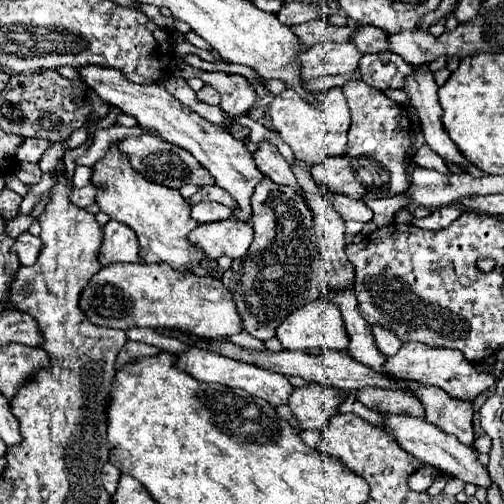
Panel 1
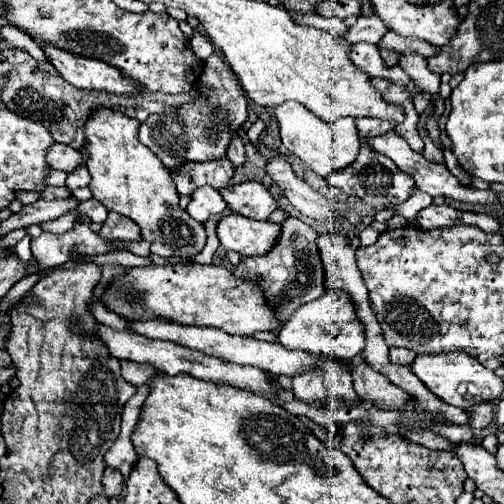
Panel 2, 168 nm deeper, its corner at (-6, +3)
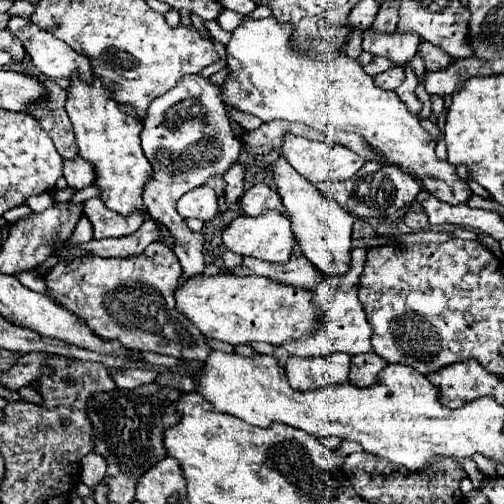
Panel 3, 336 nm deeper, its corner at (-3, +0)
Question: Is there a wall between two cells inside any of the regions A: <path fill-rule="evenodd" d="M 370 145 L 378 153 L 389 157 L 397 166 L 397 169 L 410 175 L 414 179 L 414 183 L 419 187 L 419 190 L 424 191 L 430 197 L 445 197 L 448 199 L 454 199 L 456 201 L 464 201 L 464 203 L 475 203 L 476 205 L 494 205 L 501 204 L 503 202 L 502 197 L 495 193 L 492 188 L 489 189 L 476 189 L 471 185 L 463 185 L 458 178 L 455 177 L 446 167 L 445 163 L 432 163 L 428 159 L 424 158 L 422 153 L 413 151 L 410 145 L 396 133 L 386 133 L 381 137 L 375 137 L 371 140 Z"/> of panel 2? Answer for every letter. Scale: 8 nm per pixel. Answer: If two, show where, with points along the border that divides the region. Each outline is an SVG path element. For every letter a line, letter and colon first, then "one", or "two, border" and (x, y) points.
A: one

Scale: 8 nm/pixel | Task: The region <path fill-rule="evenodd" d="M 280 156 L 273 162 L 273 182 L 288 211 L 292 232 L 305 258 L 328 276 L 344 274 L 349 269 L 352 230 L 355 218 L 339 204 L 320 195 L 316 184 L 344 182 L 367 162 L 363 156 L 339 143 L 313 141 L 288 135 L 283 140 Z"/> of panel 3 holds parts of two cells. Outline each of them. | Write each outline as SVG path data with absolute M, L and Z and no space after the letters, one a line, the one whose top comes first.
M288 135L279 150L299 175L311 184L344 182L357 173L367 162L363 156L339 143L313 141L305 137Z
M282 155L273 162L273 182L277 187L283 205L288 211L292 232L305 258L328 276L344 274L349 269L352 230L355 218L348 215L339 204L320 195L316 185L311 184L289 165Z

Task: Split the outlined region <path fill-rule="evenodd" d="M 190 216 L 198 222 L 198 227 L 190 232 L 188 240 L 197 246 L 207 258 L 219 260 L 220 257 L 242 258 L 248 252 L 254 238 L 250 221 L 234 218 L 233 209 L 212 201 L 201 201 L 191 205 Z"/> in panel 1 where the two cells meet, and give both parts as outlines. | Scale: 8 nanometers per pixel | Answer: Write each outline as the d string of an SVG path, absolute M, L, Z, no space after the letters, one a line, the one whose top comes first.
M201 201L191 205L190 216L199 224L227 220L233 215L233 209L212 201Z
M234 215L227 220L199 224L190 232L188 240L197 246L207 258L219 260L220 257L242 258L248 252L254 238L250 221L240 221Z

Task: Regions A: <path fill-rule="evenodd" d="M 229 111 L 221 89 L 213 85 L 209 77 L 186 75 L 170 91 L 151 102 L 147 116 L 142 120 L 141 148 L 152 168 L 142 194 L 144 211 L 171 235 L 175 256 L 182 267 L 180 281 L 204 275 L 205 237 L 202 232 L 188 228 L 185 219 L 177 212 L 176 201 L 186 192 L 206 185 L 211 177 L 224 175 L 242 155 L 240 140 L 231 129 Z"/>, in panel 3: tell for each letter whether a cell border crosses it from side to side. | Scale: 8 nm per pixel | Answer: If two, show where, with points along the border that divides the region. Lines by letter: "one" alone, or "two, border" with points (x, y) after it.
A: one

